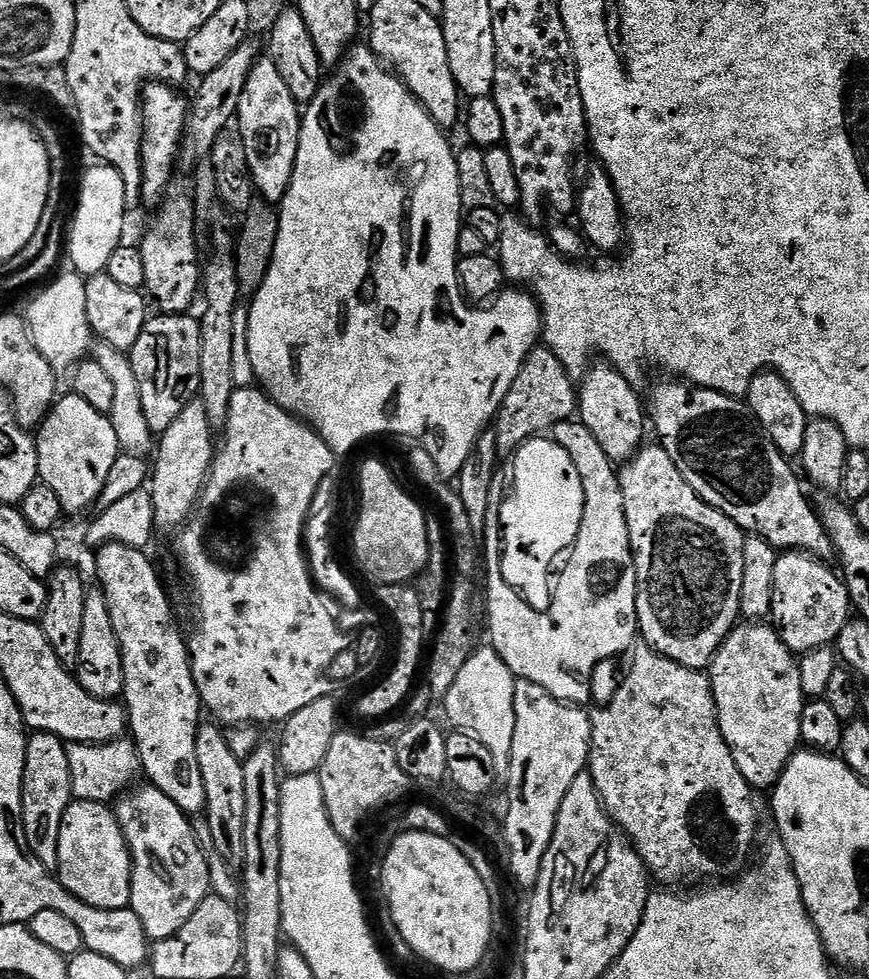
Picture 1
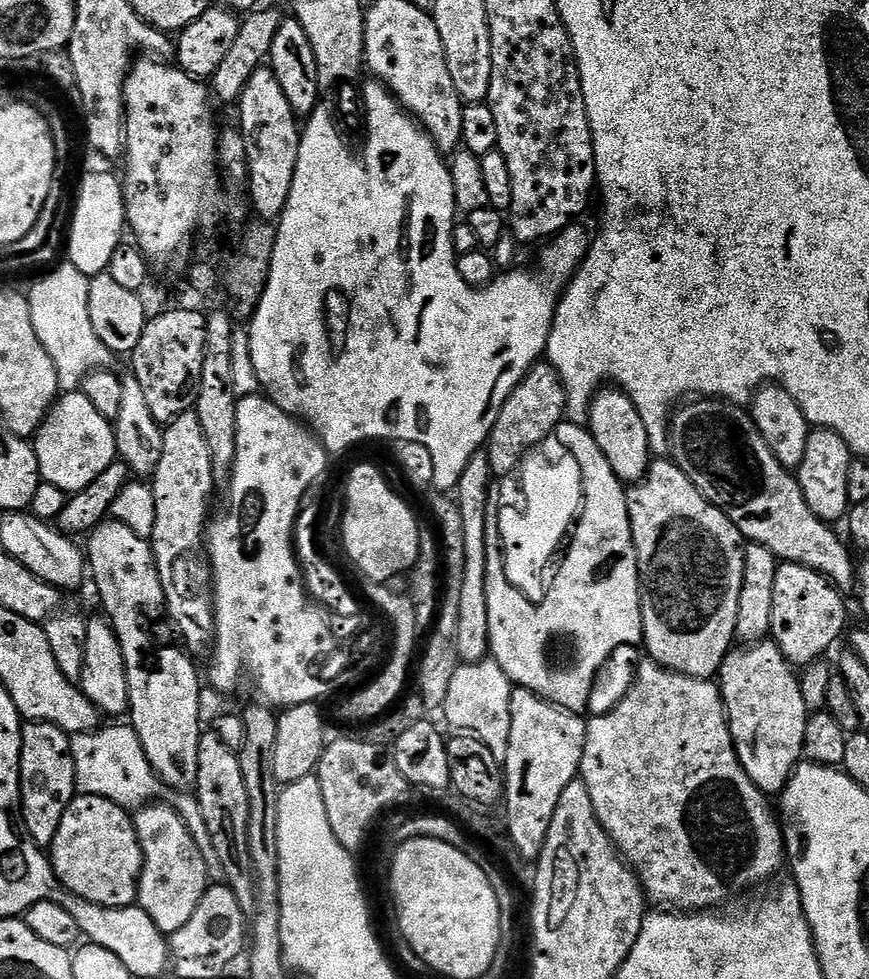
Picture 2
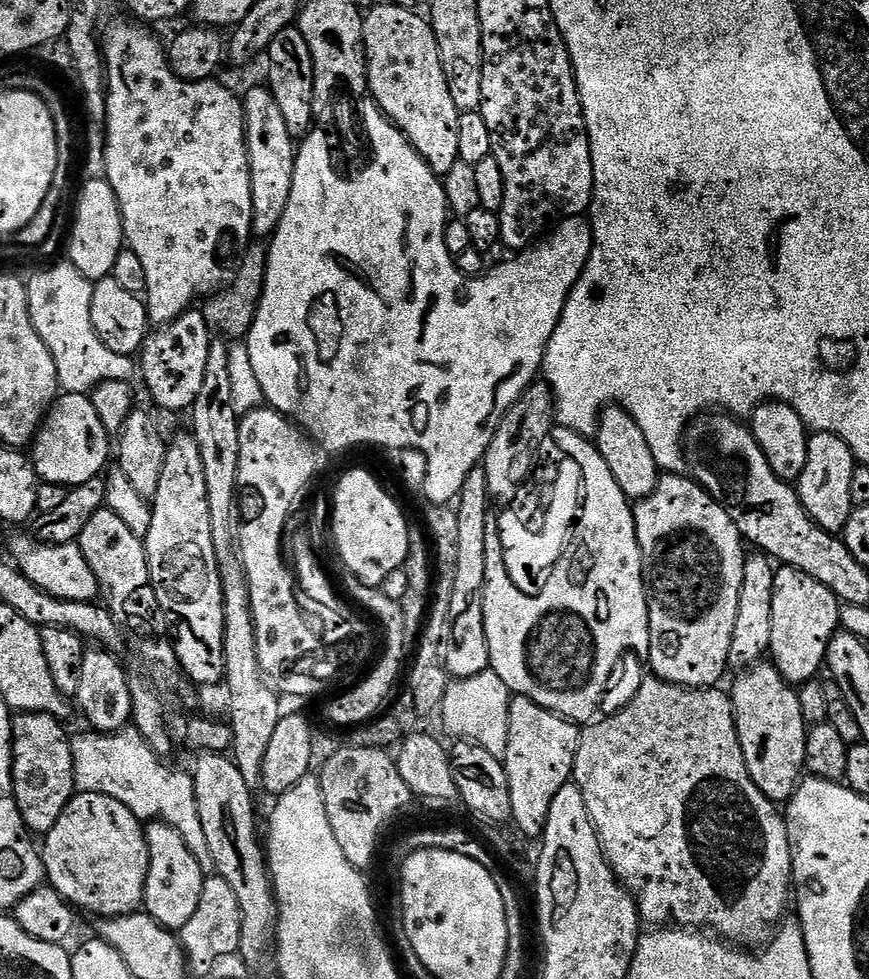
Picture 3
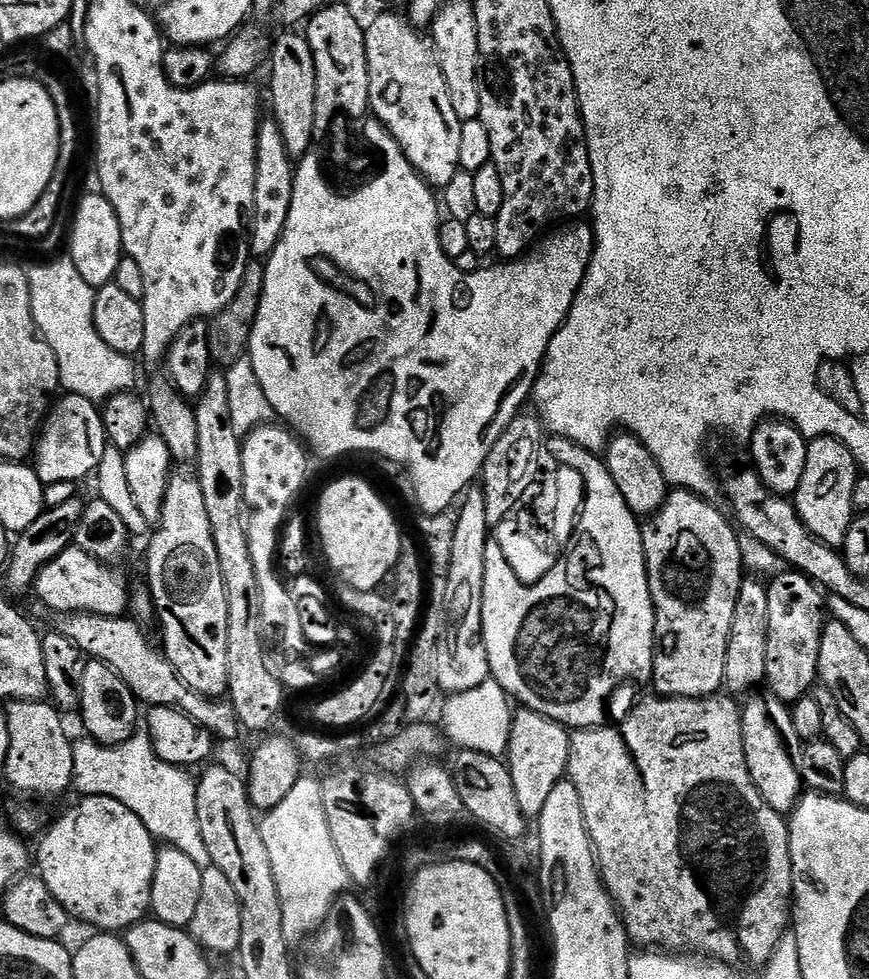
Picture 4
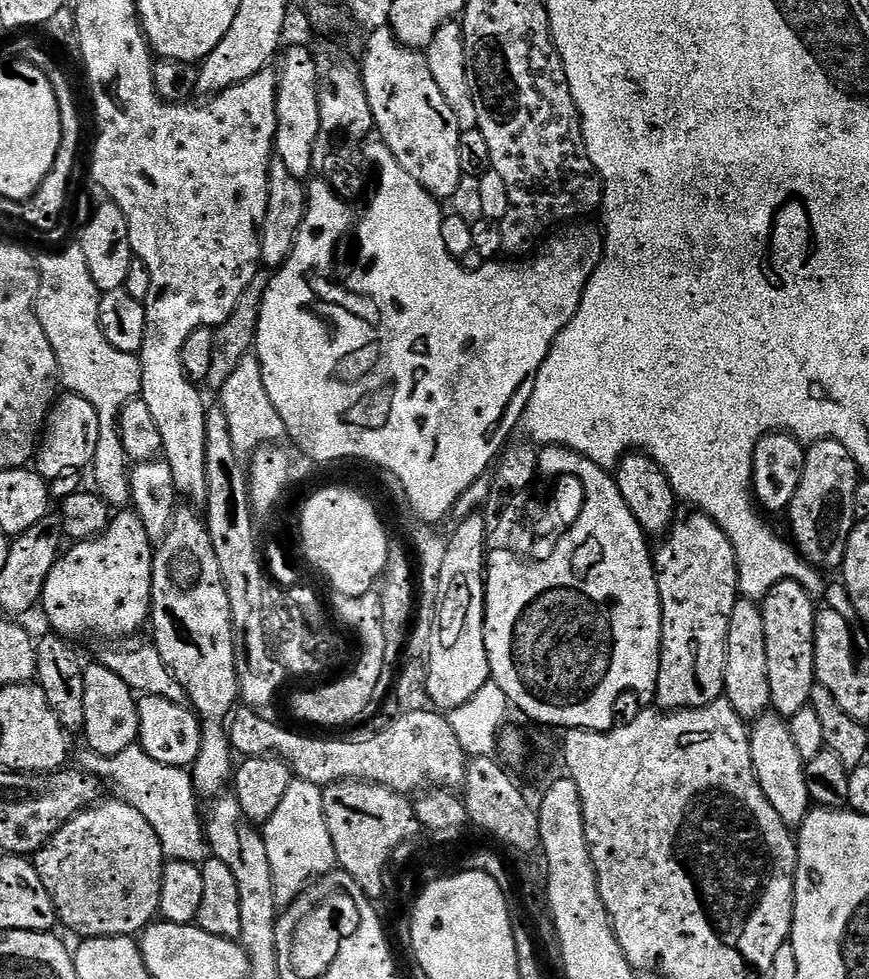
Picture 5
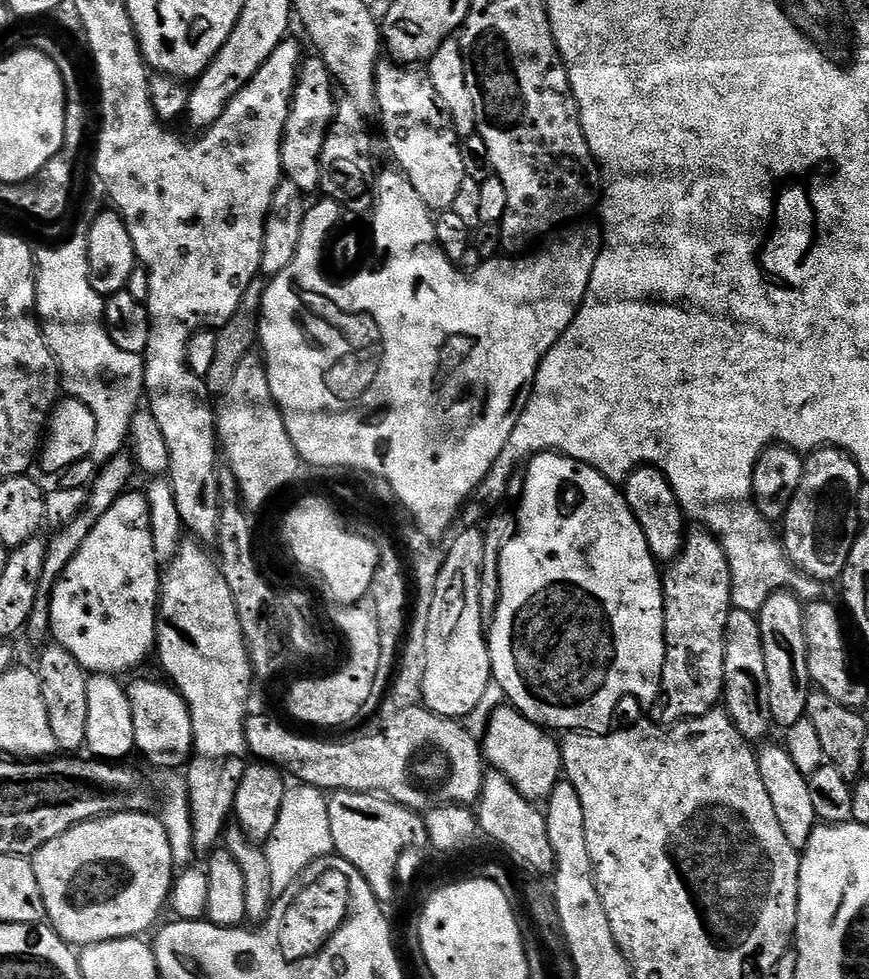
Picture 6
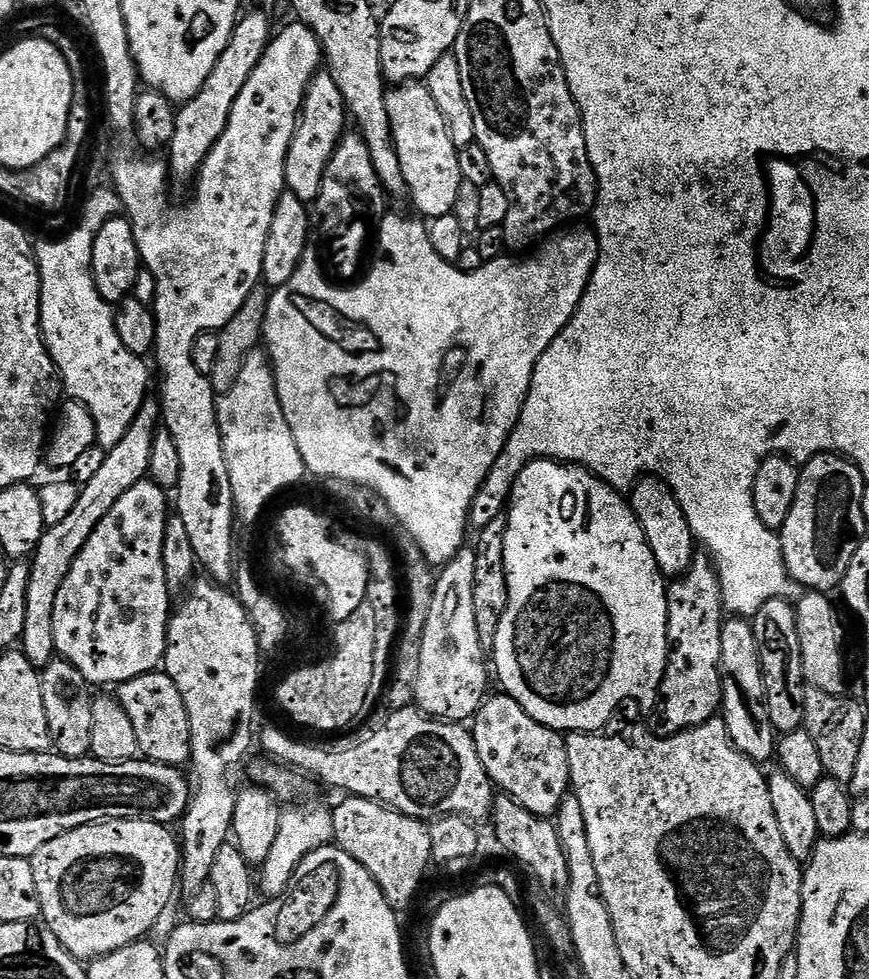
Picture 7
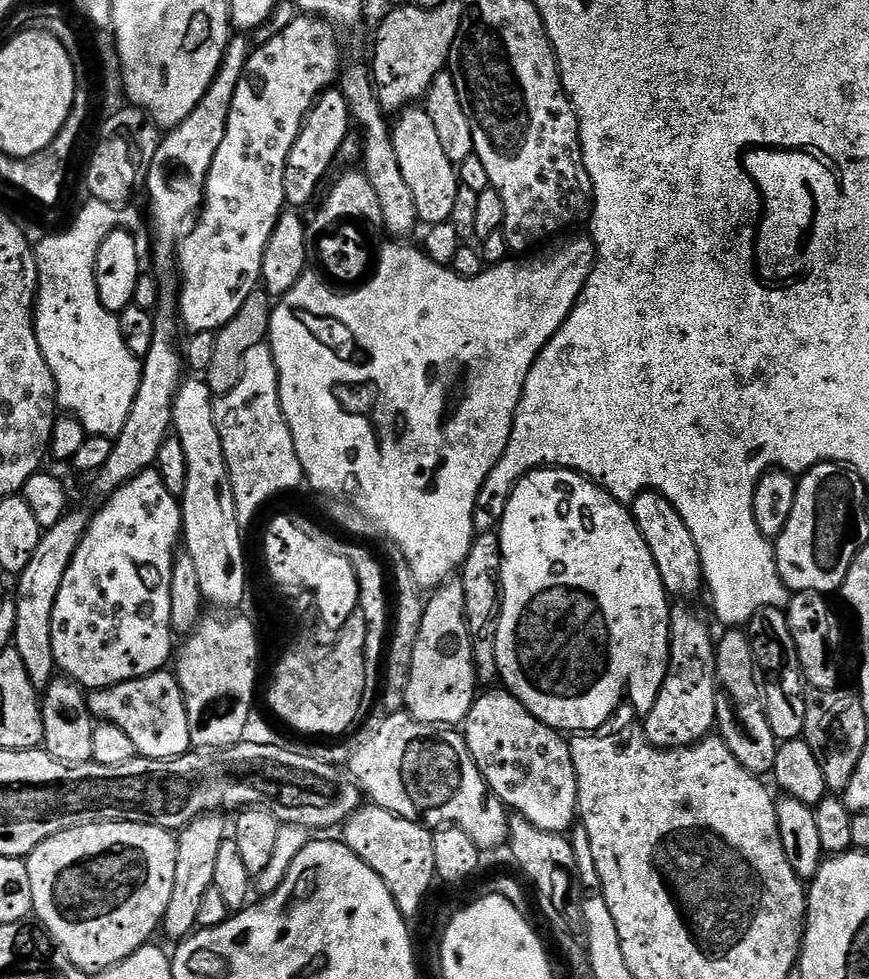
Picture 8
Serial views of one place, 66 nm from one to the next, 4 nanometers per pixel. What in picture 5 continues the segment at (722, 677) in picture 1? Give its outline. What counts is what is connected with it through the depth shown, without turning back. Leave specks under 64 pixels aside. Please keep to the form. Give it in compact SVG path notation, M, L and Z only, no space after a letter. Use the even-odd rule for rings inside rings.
M765 714L751 725L752 761L758 782L762 786L762 794L774 806L774 811L782 822L790 829L799 829L813 807L810 790L806 790L806 761L798 754L798 746L794 746L794 738L788 729L788 720L775 714Z

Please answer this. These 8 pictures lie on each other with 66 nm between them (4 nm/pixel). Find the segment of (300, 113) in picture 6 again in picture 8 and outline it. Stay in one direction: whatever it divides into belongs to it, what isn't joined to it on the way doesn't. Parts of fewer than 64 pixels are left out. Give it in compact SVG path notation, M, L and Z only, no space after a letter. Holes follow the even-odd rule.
M333 86L323 92L316 100L316 105L308 111L304 125L300 127L298 138L286 158L286 170L282 174L284 202L289 209L304 210L312 200L316 187L324 180L324 175L336 164L338 150L342 150L344 135L353 131L354 121L346 98L339 87Z

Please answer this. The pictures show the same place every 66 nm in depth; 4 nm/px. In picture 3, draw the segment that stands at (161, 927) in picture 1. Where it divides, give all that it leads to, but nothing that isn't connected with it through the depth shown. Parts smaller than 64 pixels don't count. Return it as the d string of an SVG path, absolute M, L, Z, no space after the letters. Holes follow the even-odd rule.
M152 822L144 829L148 847L148 877L144 891L143 911L155 918L163 928L179 930L194 918L198 898L202 898L205 874L197 858L190 852L178 830L163 822Z

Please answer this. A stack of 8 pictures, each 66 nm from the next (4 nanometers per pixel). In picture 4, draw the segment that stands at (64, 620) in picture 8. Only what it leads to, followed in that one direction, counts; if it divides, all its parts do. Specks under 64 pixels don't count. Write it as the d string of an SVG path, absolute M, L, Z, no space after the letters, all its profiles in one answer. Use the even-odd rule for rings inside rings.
M75 546L67 548L54 558L38 574L34 592L52 611L52 614L66 612L89 612L99 616L123 616L128 608L128 580L115 567L96 560Z

